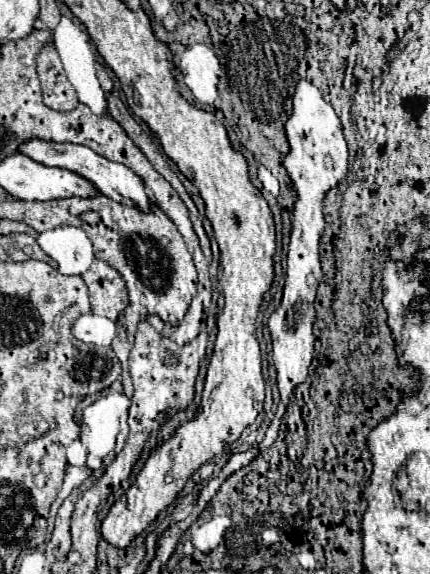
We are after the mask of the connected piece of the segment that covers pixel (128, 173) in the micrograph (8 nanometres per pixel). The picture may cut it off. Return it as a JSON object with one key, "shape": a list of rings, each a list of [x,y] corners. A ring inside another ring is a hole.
{"shape":[[[29,140],[25,144],[19,146],[19,150],[33,158],[35,162],[41,162],[45,166],[57,166],[57,168],[65,168],[65,170],[71,170],[83,178],[87,178],[89,182],[93,182],[93,186],[105,194],[107,198],[119,202],[119,204],[125,204],[125,206],[135,206],[139,208],[141,212],[149,212],[151,210],[151,200],[149,200],[149,194],[145,190],[145,184],[141,180],[141,176],[137,176],[131,168],[127,168],[125,164],[117,164],[117,162],[111,162],[103,156],[99,156],[97,152],[93,152],[91,148],[87,146],[81,146],[81,144],[57,144],[57,142],[45,142],[45,140]]]}

